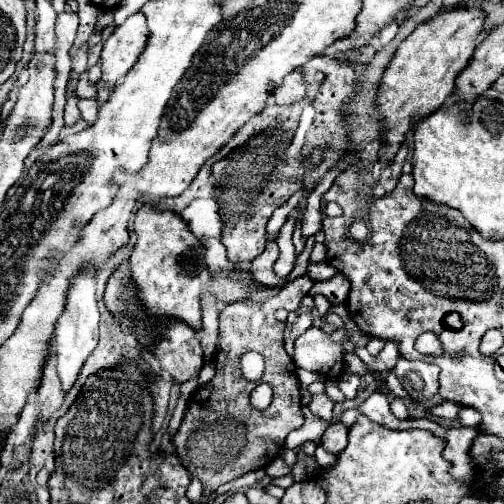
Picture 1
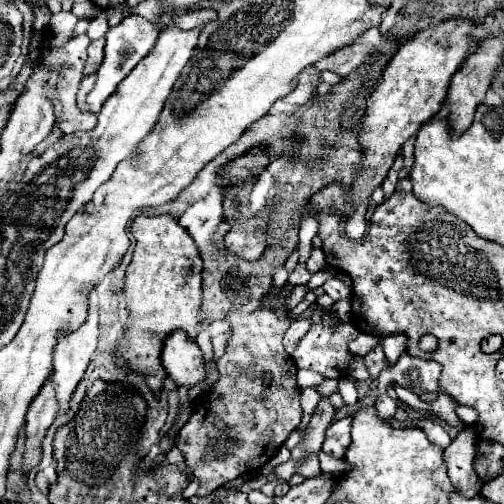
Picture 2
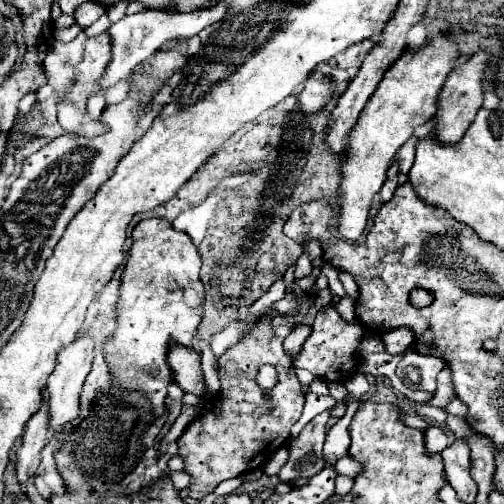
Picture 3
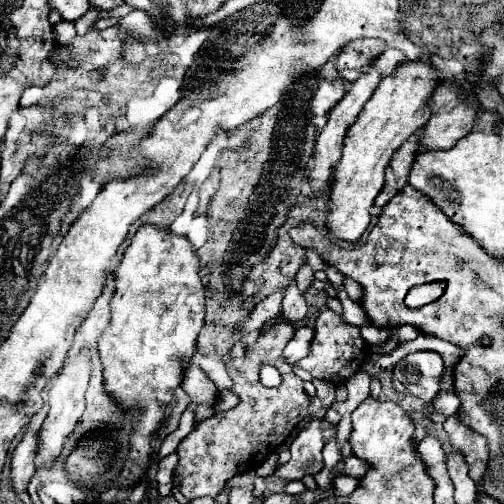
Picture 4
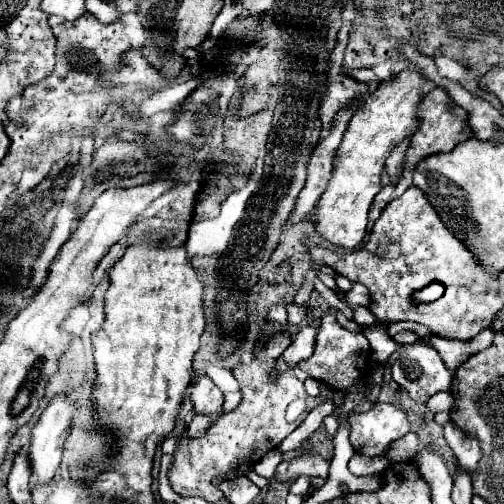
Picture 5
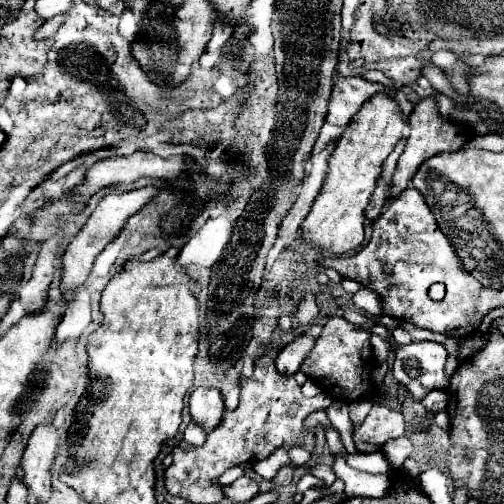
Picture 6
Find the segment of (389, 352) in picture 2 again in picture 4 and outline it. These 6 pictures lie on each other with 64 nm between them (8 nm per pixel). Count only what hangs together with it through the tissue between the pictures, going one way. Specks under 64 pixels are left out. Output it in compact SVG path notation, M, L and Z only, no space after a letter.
M398 326L398 328L392 328L390 330L390 338L398 338L398 344L404 344L404 342L410 342L414 338L418 338L418 330L414 326Z

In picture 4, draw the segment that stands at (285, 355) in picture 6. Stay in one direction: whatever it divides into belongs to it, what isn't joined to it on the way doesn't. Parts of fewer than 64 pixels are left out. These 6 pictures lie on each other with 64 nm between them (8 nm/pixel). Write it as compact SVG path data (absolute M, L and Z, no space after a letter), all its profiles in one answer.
M310 326L298 328L292 336L292 340L284 348L284 358L290 364L296 364L300 358L304 358L308 354L308 344L312 342L312 336L314 336L314 330Z

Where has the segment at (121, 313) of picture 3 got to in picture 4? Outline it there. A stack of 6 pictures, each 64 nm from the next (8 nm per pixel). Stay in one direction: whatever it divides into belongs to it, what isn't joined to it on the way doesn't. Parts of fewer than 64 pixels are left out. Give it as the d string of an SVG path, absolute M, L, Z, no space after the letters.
M142 224L116 268L116 292L112 298L110 328L98 340L104 364L104 388L126 410L136 408L138 416L130 438L130 454L124 474L114 486L126 480L138 482L150 464L150 436L164 420L166 406L174 400L172 390L180 386L184 360L196 346L196 336L204 324L206 288L198 276L198 256L186 236L176 236L154 224Z

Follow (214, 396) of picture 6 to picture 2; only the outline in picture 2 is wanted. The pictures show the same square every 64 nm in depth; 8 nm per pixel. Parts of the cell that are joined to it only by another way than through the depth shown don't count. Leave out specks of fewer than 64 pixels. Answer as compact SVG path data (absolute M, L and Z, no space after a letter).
M174 330L162 344L162 366L176 386L194 386L204 380L204 358L196 340L190 340L184 330Z

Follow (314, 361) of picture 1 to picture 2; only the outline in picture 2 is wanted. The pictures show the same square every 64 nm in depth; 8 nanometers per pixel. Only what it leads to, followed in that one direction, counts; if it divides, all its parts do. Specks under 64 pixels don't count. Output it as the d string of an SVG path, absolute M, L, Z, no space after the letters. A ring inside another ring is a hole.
M328 314L328 328L324 324L314 324L306 336L298 342L292 358L298 368L310 368L326 378L342 378L352 354L348 352L348 342L360 334L356 324L342 324L336 316ZM330 326L336 326L332 332Z

